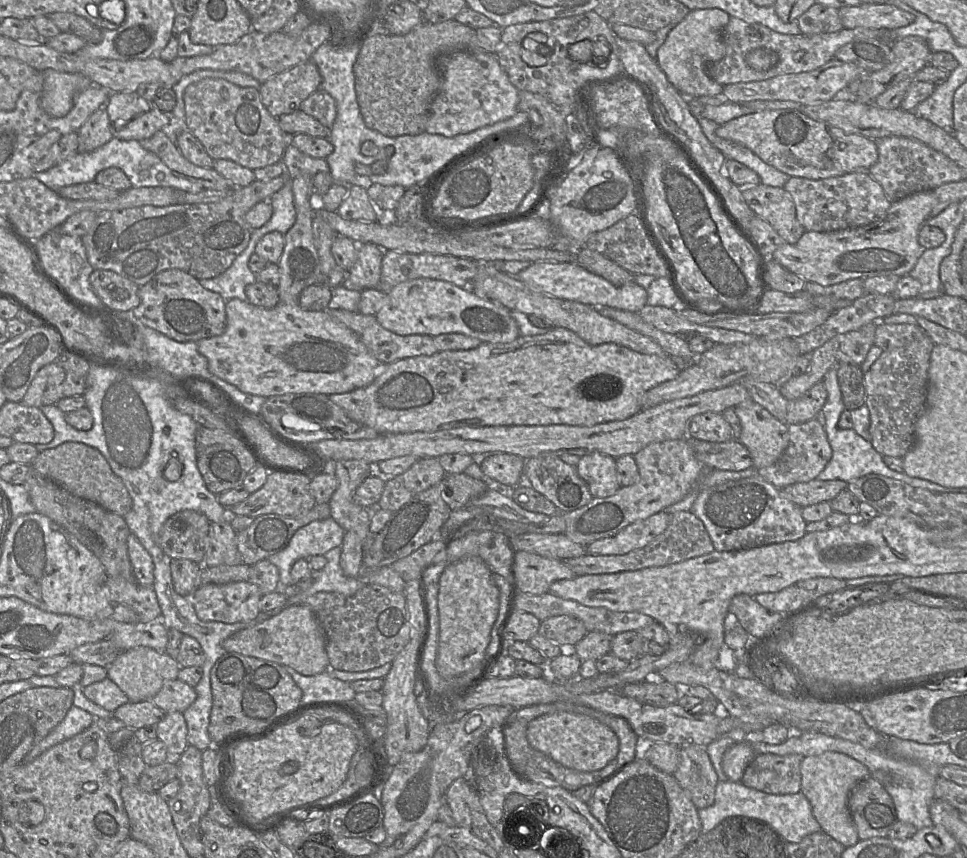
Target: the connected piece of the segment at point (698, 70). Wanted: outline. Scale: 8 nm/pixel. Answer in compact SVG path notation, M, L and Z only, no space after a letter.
M718 8L690 10L668 34L657 51L656 61L668 81L688 99L721 94L723 86L707 73L709 64L725 55L723 30L730 19L729 14Z

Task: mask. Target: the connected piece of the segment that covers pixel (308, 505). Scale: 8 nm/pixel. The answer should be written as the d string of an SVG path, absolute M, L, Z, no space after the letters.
M268 472L265 484L251 493L245 500L227 509L229 516L249 516L256 518L265 514L279 514L293 518L306 514L316 504L309 490L310 478L294 473Z

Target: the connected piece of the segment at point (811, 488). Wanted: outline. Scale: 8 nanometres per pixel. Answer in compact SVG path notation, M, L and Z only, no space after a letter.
M813 479L788 485L780 490L784 497L804 508L824 501L830 502L846 487L847 482L843 480Z

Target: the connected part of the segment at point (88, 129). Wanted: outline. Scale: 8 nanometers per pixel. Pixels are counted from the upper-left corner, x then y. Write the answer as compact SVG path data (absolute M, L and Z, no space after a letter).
M100 107L91 114L77 133L79 153L94 151L110 141L113 135L106 108Z

